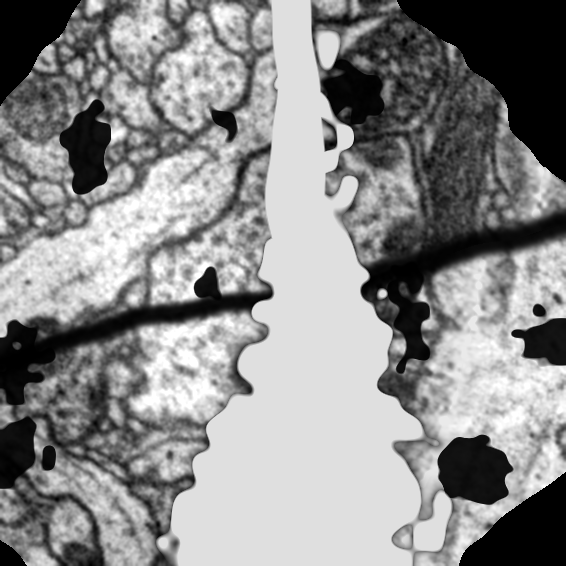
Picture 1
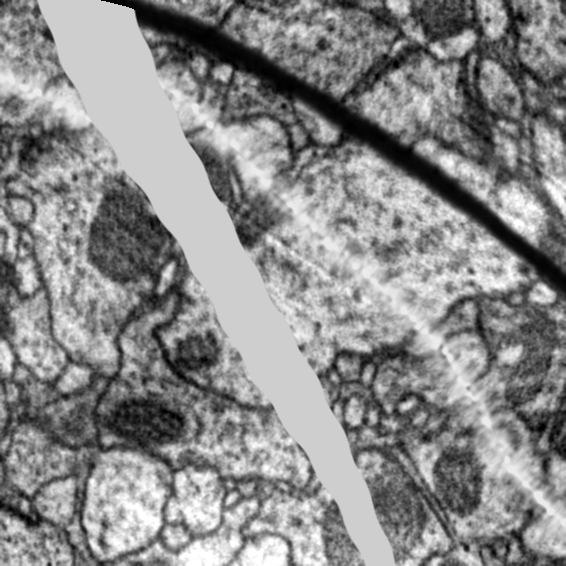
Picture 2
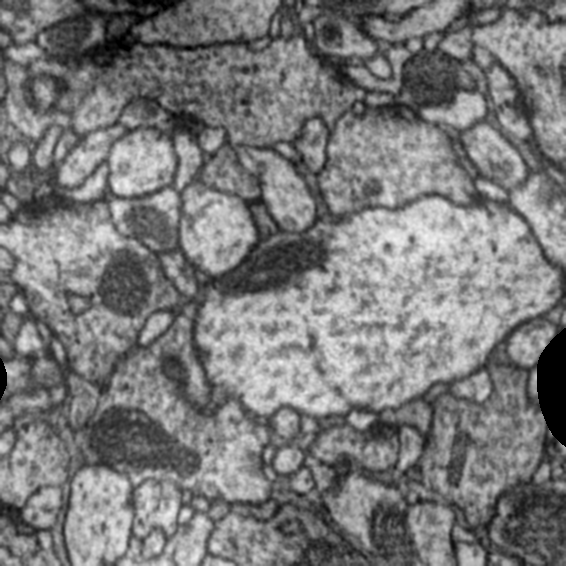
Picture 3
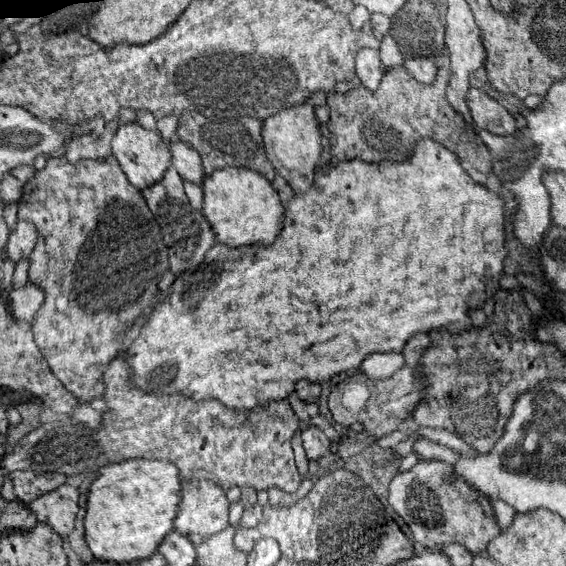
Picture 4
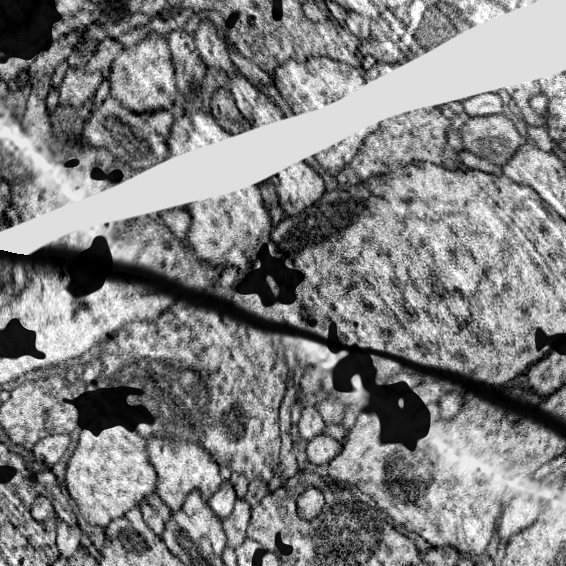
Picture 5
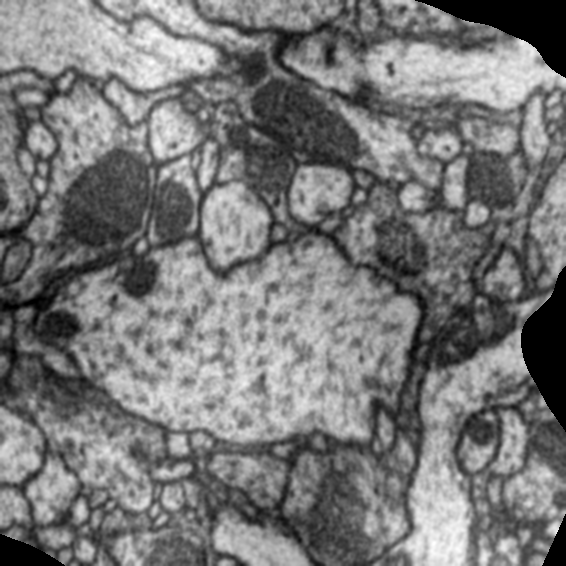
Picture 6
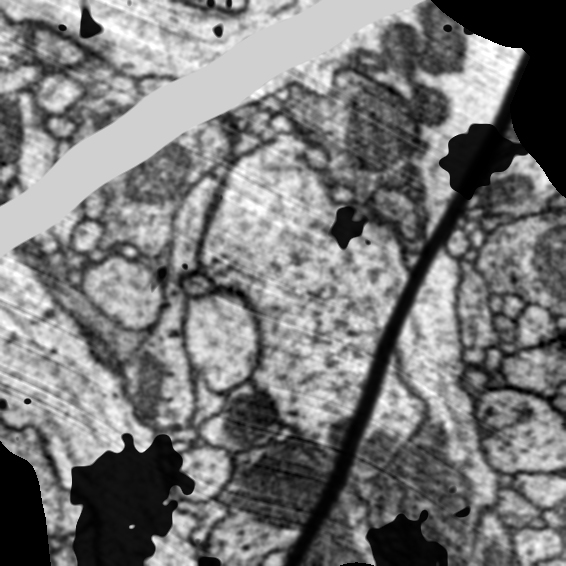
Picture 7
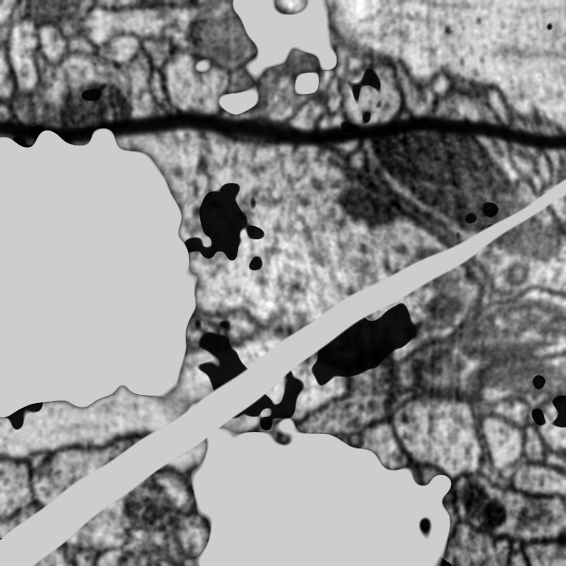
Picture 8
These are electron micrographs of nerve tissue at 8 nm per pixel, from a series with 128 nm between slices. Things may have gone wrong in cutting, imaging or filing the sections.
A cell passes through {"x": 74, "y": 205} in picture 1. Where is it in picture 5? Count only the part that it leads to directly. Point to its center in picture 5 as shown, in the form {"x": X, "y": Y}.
{"x": 311, "y": 424}

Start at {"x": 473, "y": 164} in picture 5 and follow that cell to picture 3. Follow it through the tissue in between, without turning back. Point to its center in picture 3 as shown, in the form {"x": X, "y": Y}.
{"x": 499, "y": 194}

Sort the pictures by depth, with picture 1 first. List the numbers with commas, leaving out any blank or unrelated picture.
1, 7, 8, 6, 4, 2, 3, 5

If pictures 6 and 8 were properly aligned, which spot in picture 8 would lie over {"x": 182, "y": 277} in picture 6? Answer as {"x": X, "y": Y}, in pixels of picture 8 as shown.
{"x": 302, "y": 172}

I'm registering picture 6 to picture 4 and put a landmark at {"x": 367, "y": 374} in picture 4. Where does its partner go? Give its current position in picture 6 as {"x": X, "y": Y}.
{"x": 258, "y": 454}

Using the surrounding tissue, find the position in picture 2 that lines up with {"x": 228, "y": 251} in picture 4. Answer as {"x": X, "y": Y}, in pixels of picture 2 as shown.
{"x": 261, "y": 198}

